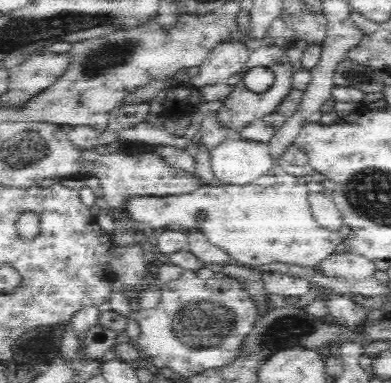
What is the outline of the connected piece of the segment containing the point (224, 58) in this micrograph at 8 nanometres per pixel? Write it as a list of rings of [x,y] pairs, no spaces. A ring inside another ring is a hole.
[[[244,41],[222,43],[206,57],[206,61],[198,67],[200,69],[198,75],[192,77],[190,83],[196,89],[228,83],[232,75],[240,75],[240,71],[248,63],[248,57],[250,57],[250,51],[244,45]]]

